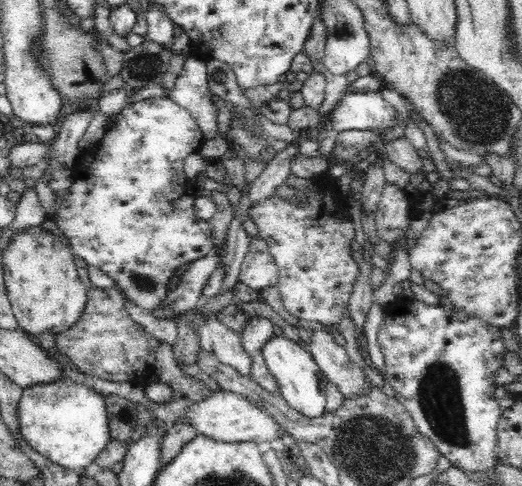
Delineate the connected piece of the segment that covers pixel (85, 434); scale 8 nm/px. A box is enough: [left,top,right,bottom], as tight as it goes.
[18,378,112,469]

